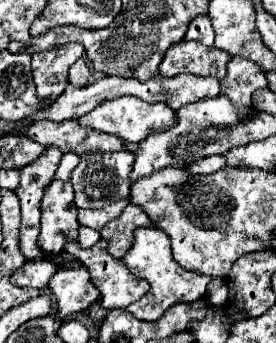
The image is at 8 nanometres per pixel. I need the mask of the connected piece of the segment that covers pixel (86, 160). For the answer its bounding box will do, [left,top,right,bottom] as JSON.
[72,152,132,208]

